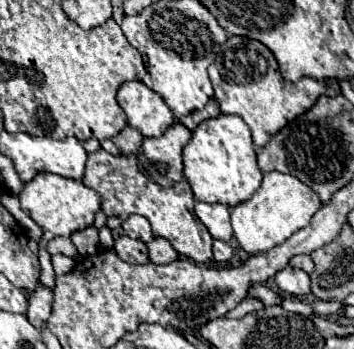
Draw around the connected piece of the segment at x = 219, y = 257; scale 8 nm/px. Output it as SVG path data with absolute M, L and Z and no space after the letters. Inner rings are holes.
M213 241L213 261L217 263L225 263L229 261L233 255L233 249L229 243L223 243L223 241Z

